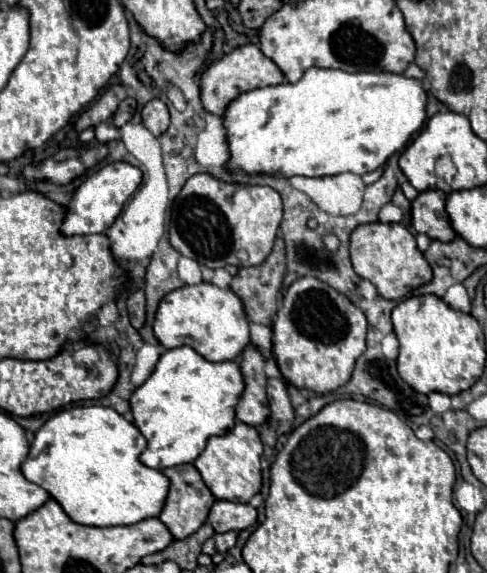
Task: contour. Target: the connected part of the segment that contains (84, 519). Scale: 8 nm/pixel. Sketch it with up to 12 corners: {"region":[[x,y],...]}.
{"region":[[107,406],[51,416],[23,462],[77,524],[161,514],[169,478]]}

